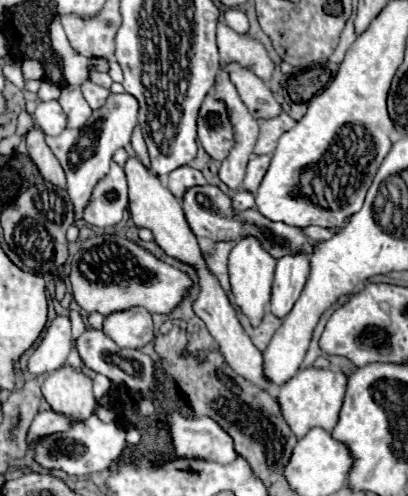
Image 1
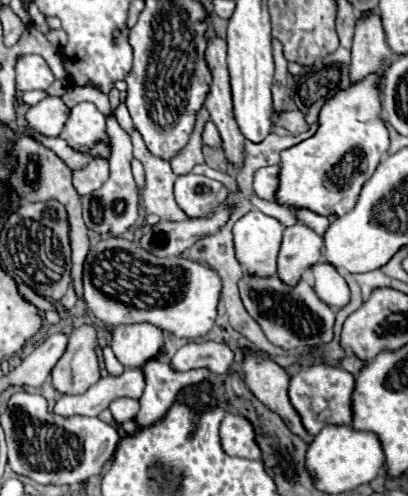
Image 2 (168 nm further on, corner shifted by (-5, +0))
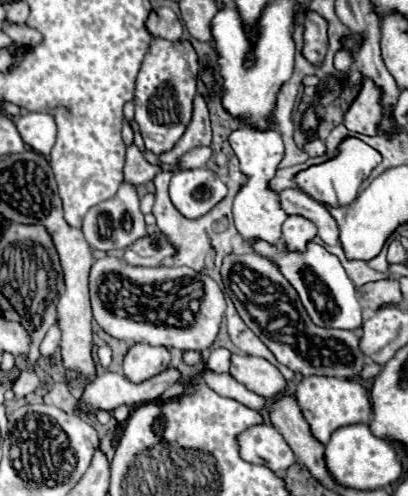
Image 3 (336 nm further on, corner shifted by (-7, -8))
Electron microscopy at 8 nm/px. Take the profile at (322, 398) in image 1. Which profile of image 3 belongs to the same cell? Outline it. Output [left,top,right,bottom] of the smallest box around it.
[297,376,371,444]

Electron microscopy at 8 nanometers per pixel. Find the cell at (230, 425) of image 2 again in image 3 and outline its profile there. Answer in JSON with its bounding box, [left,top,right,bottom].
[239,424,297,474]

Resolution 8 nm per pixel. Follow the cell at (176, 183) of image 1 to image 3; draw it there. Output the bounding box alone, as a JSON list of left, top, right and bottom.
[159,94,211,164]

